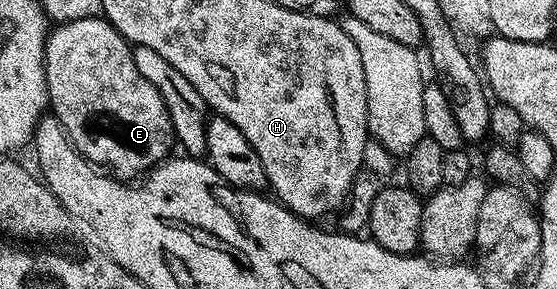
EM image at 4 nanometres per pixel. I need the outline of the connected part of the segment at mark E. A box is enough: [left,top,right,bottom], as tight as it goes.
[44,16,176,182]

